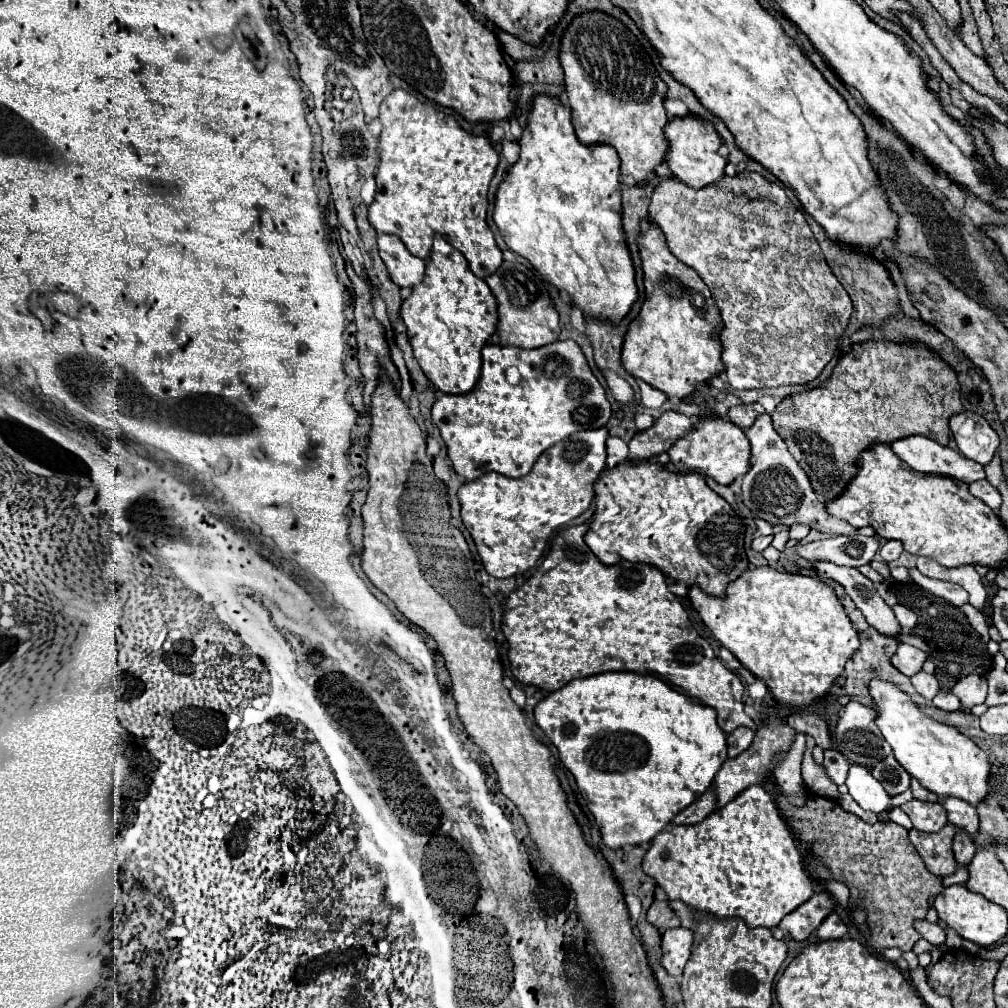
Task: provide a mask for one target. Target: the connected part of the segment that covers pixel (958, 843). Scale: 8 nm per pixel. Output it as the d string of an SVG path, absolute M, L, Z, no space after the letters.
M957 830L955 838L953 838L953 852L955 852L955 860L957 864L969 864L971 856L975 856L977 846L973 844L973 836L965 830Z

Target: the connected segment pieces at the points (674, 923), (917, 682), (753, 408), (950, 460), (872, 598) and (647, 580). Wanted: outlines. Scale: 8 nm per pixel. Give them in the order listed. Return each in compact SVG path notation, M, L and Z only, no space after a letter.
M655 900L655 902L651 904L651 908L647 910L647 920L649 920L653 926L657 926L659 930L677 928L677 926L681 924L681 920L677 918L677 914L673 912L673 908L669 906L667 900L663 900L663 902Z
M917 672L915 676L911 676L911 684L915 686L915 690L921 694L921 696L925 696L925 698L933 698L939 690L941 690L941 684L939 684L939 680L937 680L937 676L935 674L927 674L927 672Z
M753 402L753 404L739 404L739 406L729 408L727 418L729 418L735 426L739 426L741 430L747 430L747 428L751 426L751 422L755 422L755 418L757 418L759 414L763 414L763 412L765 412L763 406L757 404L757 402Z
M927 436L899 438L897 442L891 442L891 448L903 462L923 474L949 476L965 484L985 478L985 470L981 464L967 460L957 450L941 446Z
M817 560L813 562L815 574L819 578L829 578L839 582L845 592L851 596L855 606L863 612L865 620L879 630L881 634L887 636L899 636L901 626L893 616L893 610L883 602L883 598L877 594L873 582L865 578L857 568L847 568L847 566L837 566L827 560Z
M583 538L581 542L575 542L575 554L569 554L569 550L573 552L573 548L567 548L567 554L559 554L559 568L553 568L553 574L551 578L547 576L545 572L545 566L537 568L537 572L521 586L517 588L515 592L511 592L511 596L507 598L507 604L505 604L505 616L503 616L503 634L509 642L509 660L511 660L511 672L513 676L523 682L523 684L533 684L533 686L539 686L543 690L559 690L561 686L565 686L567 682L575 680L575 678L585 678L585 676L591 676L591 674L601 674L601 672L613 672L613 670L627 670L627 672L637 672L637 674L649 674L649 676L655 676L655 678L661 678L663 682L667 682L669 686L675 686L675 688L683 688L685 694L701 700L703 704L711 706L715 712L717 712L717 724L719 728L725 732L725 734L731 734L735 728L739 726L749 726L753 730L757 730L757 726L753 724L753 720L745 714L743 710L743 684L739 680L737 674L733 674L729 668L725 668L721 664L721 660L715 658L711 646L707 640L703 640L697 632L693 632L693 626L689 622L689 616L687 612L683 610L681 602L677 600L675 594L671 594L671 600L669 600L669 590L667 590L667 578L663 576L663 572L657 572L655 566L651 564L635 564L635 562L627 562L623 560L621 564L615 564L615 566L605 566L601 564L593 554L591 550L585 546Z

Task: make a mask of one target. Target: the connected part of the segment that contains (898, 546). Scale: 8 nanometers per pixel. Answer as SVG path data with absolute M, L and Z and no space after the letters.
M887 540L887 542L881 546L881 550L879 550L879 554L881 554L881 558L883 558L885 562L897 560L901 552L903 552L903 544L901 544L899 540Z

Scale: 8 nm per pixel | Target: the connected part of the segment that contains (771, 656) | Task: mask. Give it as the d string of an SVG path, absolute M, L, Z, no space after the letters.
M755 566L727 586L723 598L703 592L697 584L689 588L689 598L713 636L733 652L733 656L749 668L757 678L763 678L773 696L783 704L803 706L829 692L833 680L843 672L845 662L859 648L859 634L849 616L843 612L831 586L813 576L793 574L783 568Z

